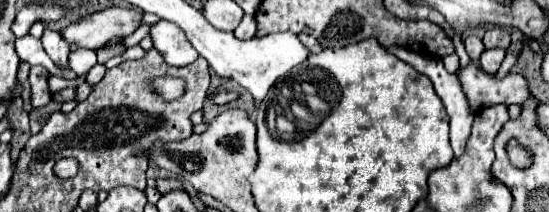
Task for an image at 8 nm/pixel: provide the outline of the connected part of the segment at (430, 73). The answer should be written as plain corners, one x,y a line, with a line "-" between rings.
389,47
389,51
431,79
431,83
433,83
437,95
443,99
447,115
451,119
451,147
455,151
455,157
463,155
465,141
471,133
471,123
473,123
475,115
473,115
471,107
467,105
467,99
465,99
465,93
461,89
457,75
447,73
441,59
423,57
419,53
411,53
403,47

